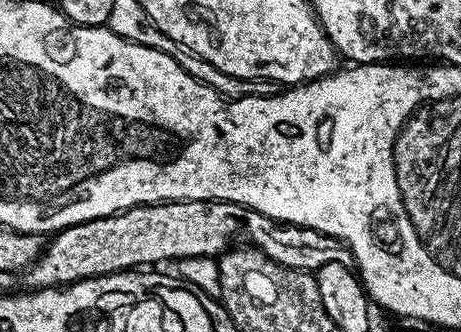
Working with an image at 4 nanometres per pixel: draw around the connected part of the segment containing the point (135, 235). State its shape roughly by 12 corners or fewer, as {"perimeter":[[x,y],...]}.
{"perimeter":[[210,199],[55,232],[25,288],[63,287],[249,239],[283,267],[351,268],[347,243]]}

